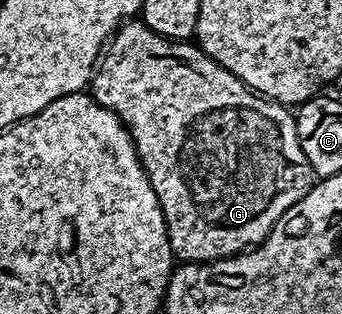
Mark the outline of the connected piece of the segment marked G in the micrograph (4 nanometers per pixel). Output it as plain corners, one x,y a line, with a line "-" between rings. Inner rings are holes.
128,20
121,25
101,53
92,75
90,93
98,104
102,104
107,110
114,112
121,124
127,128
128,135
132,137
132,143
136,145
136,155
140,157
140,163
144,166
146,176
158,196
158,204
164,213
164,223
168,229
168,239
172,245
173,255
184,262
217,262
219,258
231,258
234,254
242,254
251,247
261,245
265,236
274,228
277,220
286,212
286,208
290,208
295,202
302,200
302,196
306,196
306,192
314,185
312,165
306,160
306,152
302,152
302,144
298,140
296,131
296,120
289,107
252,93
250,96
252,106
218,106
218,108
210,108
210,110
196,114
196,94
214,94
212,90
206,90
206,88
218,88
218,84
233,82
235,78
230,71
222,68
220,63
205,54
199,45
188,40
164,38
142,20

